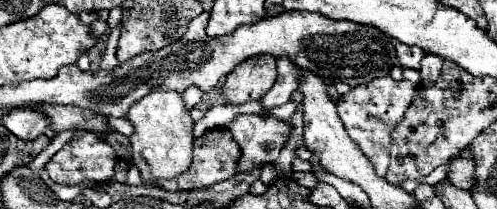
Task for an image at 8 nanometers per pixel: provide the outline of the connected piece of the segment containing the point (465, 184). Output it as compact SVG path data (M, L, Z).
M464 149L450 161L448 181L458 189L470 191L474 187L474 165L476 165L474 153L470 153L470 149Z

